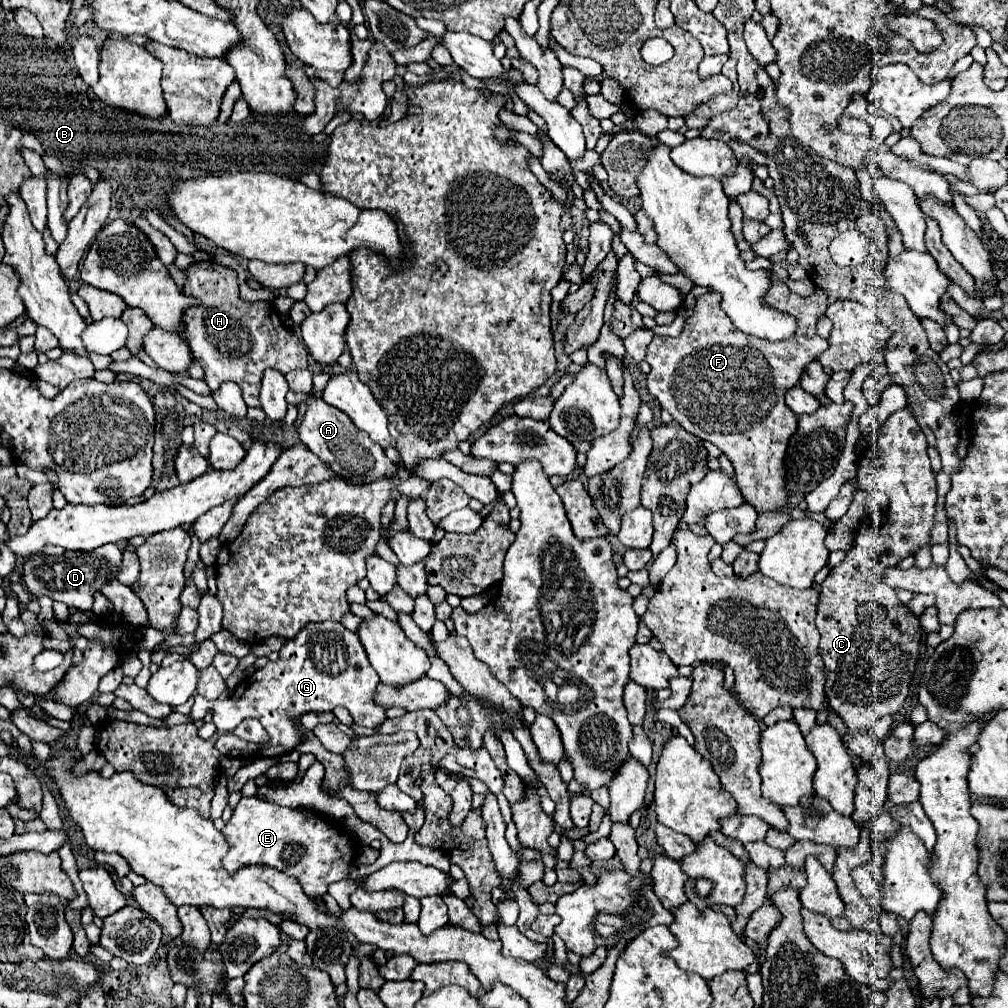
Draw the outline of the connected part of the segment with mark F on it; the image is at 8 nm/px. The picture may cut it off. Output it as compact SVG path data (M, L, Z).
M775 281L775 285L771 285L771 293L767 293L767 305L775 305L775 309L779 309L781 313L793 315L793 317L797 319L795 337L791 337L791 339L787 339L787 341L763 341L763 339L759 339L759 337L751 337L751 335L741 333L739 329L733 327L733 323L729 321L727 313L723 313L719 293L707 291L707 293L703 293L703 295L697 297L695 311L693 311L693 315L691 315L689 319L685 319L685 327L683 327L683 331L681 331L679 337L659 337L659 335L655 335L655 337L651 339L651 343L649 343L649 347L647 347L647 363L651 365L651 373L647 375L647 389L649 389L649 393L651 393L653 397L657 397L657 401L661 403L661 407L663 407L665 411L669 411L669 413L673 415L673 419L675 419L685 431L693 433L693 435L699 437L699 439L707 439L707 441L715 443L715 445L731 459L733 469L735 469L735 481L737 481L737 485L739 485L739 489L741 489L745 501L749 501L757 511L777 511L777 509L783 509L783 507L787 505L787 491L785 491L785 487L783 487L783 459L785 459L787 439L789 439L789 437L795 433L795 429L797 429L797 417L795 417L795 413L785 405L783 395L785 395L785 391L789 391L791 387L797 385L797 381L801 379L803 369L805 369L811 361L815 361L817 355L819 355L823 349L827 349L827 339L823 339L823 337L817 335L817 321L819 321L819 317L825 315L827 305L829 305L829 303L827 303L827 293L823 293L823 289L817 289L817 287L815 287L815 291L813 291L811 297L801 297L801 295L791 293L783 281Z

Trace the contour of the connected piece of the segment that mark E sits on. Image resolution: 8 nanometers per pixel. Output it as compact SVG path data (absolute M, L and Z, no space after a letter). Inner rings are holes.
M243 797L237 809L233 811L231 821L223 827L221 833L227 837L229 843L229 851L223 857L223 867L227 869L227 873L235 873L247 865L267 865L295 877L309 897L321 897L331 883L345 879L351 869L351 863L359 855L359 845L351 839L349 833L339 829L339 825L335 827L331 825L331 821L317 819L315 813L311 813L309 809L289 809L277 803L259 801L257 797L249 797L249 799Z

